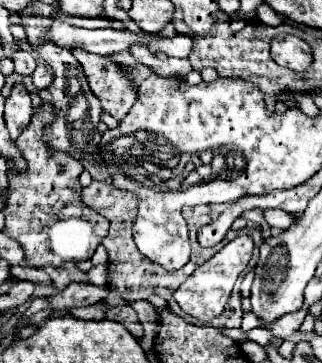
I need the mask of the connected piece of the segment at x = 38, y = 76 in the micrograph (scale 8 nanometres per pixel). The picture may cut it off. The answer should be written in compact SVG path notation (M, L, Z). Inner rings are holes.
M38 66L38 68L34 70L32 82L34 82L34 86L36 86L38 90L44 90L44 88L48 88L48 86L52 84L52 78L54 78L54 74L52 74L52 70L50 70L48 66Z

